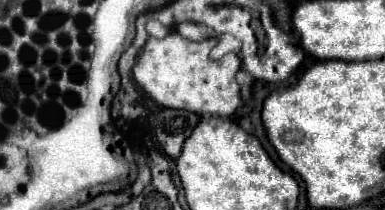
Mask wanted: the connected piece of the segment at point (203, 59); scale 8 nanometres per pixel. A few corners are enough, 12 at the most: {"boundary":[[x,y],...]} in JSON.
{"boundary":[[176,31],[148,39],[134,81],[162,107],[230,117],[236,51]]}

